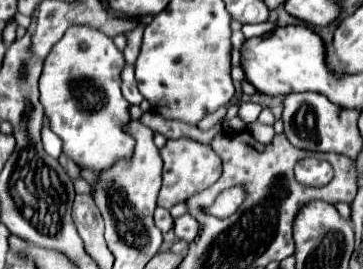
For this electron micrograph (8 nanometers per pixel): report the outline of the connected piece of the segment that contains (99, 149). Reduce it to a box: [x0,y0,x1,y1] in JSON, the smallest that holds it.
[40,25,134,171]

